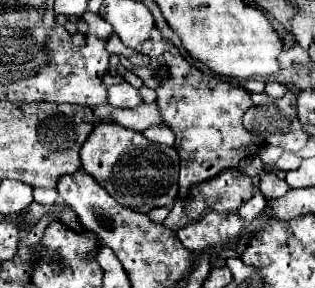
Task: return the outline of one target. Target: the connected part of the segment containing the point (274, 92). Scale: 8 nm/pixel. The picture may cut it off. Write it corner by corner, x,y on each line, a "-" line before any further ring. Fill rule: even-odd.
269,81
265,85
264,92
272,98
282,98
289,90
285,85
282,85
276,81

